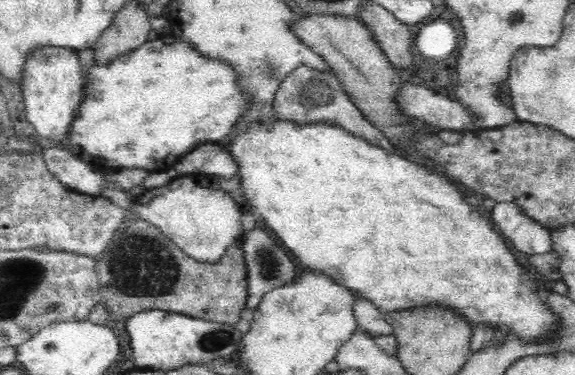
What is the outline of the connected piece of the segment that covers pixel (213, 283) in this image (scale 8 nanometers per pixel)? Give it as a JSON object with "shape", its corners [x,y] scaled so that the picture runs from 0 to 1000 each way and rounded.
{"shape":[[[237,579],[226,603],[165,688],[177,808],[200,845],[200,856],[221,856],[242,829],[287,824],[287,829],[322,837],[327,845],[410,872],[419,851],[419,832],[430,821],[430,715],[417,656],[395,664],[377,701],[343,696],[325,680],[297,635],[283,627],[273,603]]]}

